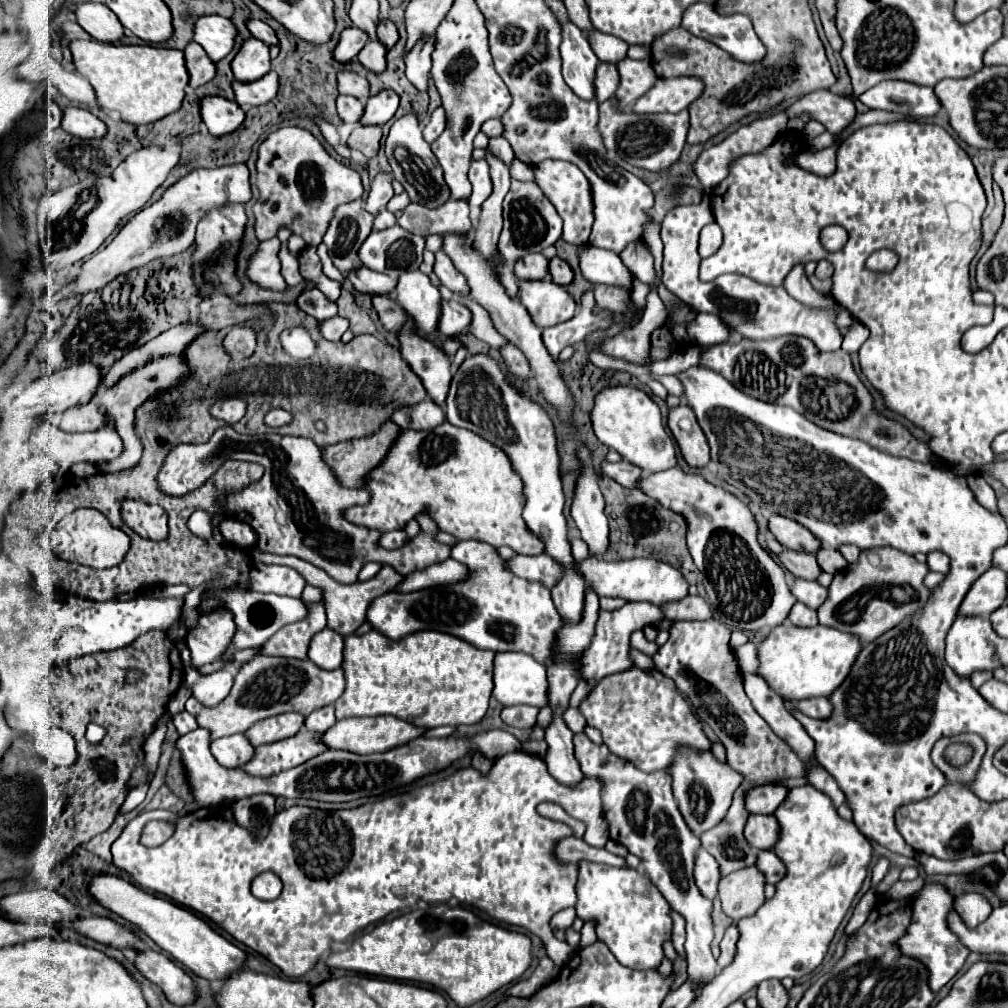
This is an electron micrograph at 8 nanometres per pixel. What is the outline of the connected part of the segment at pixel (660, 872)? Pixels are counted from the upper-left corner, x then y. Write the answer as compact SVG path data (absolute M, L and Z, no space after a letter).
M584 732L574 734L574 756L582 774L598 776L604 784L602 800L610 824L610 838L642 860L642 872L670 902L672 910L686 920L688 976L692 980L702 980L702 986L708 984L718 970L716 958L710 952L710 942L714 938L712 902L700 894L694 882L694 860L700 848L700 838L686 826L678 812L670 788L670 776L662 770L638 770L632 762L612 754L604 742L594 744Z

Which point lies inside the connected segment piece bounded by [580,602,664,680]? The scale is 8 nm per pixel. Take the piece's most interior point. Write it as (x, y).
(609, 653)

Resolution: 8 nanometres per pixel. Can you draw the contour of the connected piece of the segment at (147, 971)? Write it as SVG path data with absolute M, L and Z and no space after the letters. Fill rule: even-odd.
M136 950L134 952L134 966L140 970L142 976L146 976L150 982L162 988L166 998L172 1004L186 1006L194 1002L194 984L188 978L188 974L172 962L166 954L156 950Z

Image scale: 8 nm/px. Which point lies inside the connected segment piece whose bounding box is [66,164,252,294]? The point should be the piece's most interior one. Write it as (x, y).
(167, 227)

